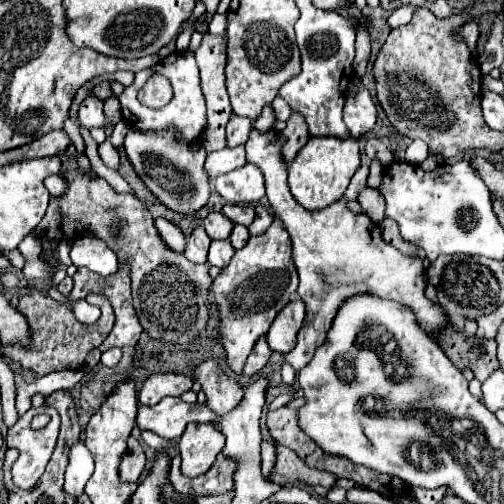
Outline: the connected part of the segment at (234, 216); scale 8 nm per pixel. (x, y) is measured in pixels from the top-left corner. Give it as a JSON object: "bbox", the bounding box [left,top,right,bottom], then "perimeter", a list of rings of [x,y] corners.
{"bbox":[222,204,254,226],"perimeter":[[[226,204],[222,208],[222,214],[228,216],[234,224],[250,226],[254,220],[254,206],[252,204]]]}

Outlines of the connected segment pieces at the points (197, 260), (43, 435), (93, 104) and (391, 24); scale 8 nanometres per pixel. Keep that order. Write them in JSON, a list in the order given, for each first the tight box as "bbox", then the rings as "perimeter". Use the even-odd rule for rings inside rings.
[{"bbox":[184,226,212,264],"perimeter":[[[202,226],[194,228],[194,232],[192,232],[190,238],[188,238],[184,256],[186,256],[190,262],[194,262],[194,264],[204,264],[210,242],[212,242],[212,240],[208,238],[208,234],[206,234],[206,230],[204,230]]]},{"bbox":[6,406,60,490],"perimeter":[[[42,406],[42,408],[38,408],[38,410],[36,410],[36,408],[30,408],[30,410],[8,430],[6,444],[20,450],[20,456],[18,456],[14,468],[12,468],[14,484],[16,484],[16,486],[20,486],[22,490],[34,488],[34,484],[40,480],[40,476],[42,476],[42,472],[44,472],[44,468],[46,468],[46,464],[48,464],[52,452],[54,452],[56,438],[58,438],[58,430],[60,430],[60,416],[58,416],[58,412],[56,412],[52,406]],[[40,412],[50,414],[52,420],[48,422],[46,428],[42,428],[42,430],[32,430],[32,428],[30,428],[30,420],[32,420],[32,416],[36,416],[36,414],[40,414]]]},{"bbox":[78,96,104,130],"perimeter":[[[88,96],[82,104],[80,104],[80,110],[78,110],[78,118],[80,122],[90,130],[90,128],[96,128],[96,126],[104,126],[104,102],[96,96]]]},{"bbox":[386,6,410,30],"perimeter":[[[402,6],[394,14],[390,14],[390,18],[386,22],[388,22],[388,28],[394,30],[398,26],[404,26],[408,22],[408,18],[410,18],[410,6]]]}]

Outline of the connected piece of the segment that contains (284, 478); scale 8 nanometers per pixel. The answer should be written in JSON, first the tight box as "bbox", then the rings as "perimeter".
{"bbox":[270,446,337,489],"perimeter":[[[276,446],[276,464],[270,474],[270,480],[276,484],[292,484],[292,482],[306,483],[310,486],[320,485],[331,489],[337,477],[329,472],[310,468],[286,446]]]}

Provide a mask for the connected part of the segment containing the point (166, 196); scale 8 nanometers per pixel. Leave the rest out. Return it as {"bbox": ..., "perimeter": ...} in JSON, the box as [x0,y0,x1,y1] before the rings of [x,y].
{"bbox":[124,128,210,214],"perimeter":[[[174,128],[158,130],[158,132],[140,132],[128,130],[124,148],[128,154],[130,164],[134,166],[136,174],[142,178],[144,186],[160,200],[162,206],[174,210],[178,214],[196,214],[208,204],[210,198],[210,180],[204,170],[206,150],[202,140],[194,140],[192,144],[186,142]]]}

